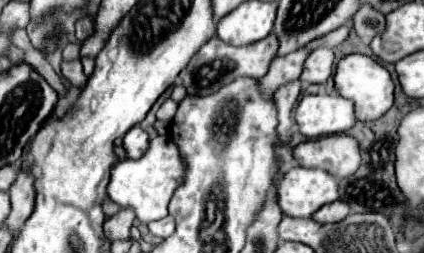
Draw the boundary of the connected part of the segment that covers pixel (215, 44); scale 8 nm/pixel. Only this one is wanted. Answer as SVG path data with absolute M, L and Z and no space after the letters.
M270 33L266 39L262 39L258 43L250 43L250 45L242 45L242 47L234 47L234 45L224 43L220 37L212 37L192 57L196 61L192 61L180 73L180 81L186 87L188 95L212 95L214 91L218 91L218 87L232 83L236 77L252 77L252 79L264 77L270 67L270 61L276 55L276 49L278 49L278 39L274 33Z

